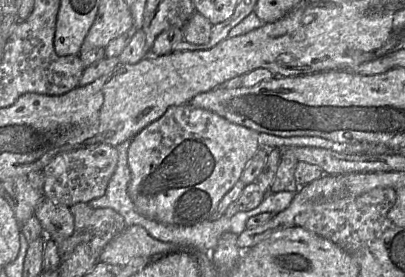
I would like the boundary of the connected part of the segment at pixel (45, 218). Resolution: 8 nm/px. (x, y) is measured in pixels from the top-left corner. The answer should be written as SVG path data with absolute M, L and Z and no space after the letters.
M44 198L38 204L35 216L47 237L62 241L73 235L74 218L69 207L55 204Z

